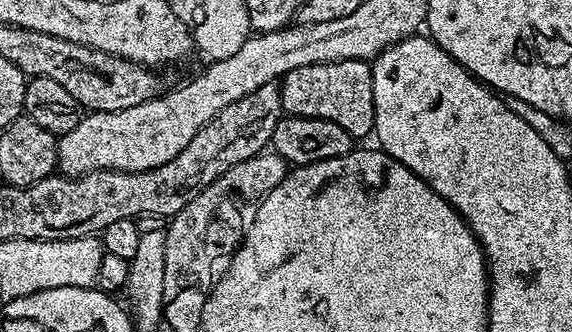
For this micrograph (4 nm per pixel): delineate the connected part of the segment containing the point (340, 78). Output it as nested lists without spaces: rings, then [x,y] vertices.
[[[338,59],[335,63],[305,65],[283,76],[278,84],[283,110],[289,115],[321,117],[333,121],[359,141],[375,130],[373,77],[371,63],[365,59]]]

